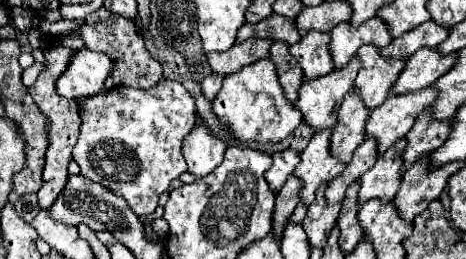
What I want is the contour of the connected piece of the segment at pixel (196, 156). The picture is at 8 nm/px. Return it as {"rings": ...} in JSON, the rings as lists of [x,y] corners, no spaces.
{"rings":[[[204,123],[192,129],[192,133],[184,139],[184,147],[182,147],[184,159],[188,163],[188,173],[196,177],[204,177],[212,173],[224,159],[224,151],[226,151],[226,143],[212,137]]]}

